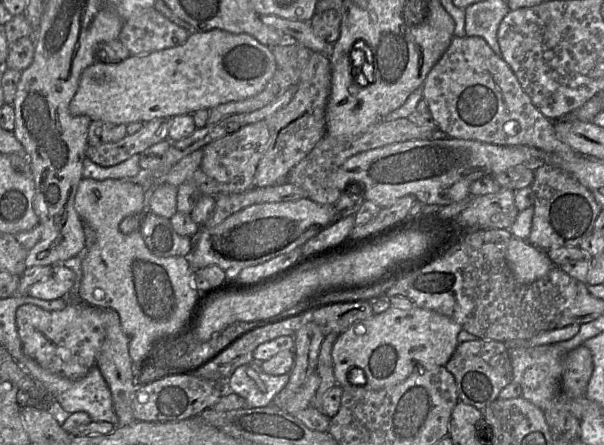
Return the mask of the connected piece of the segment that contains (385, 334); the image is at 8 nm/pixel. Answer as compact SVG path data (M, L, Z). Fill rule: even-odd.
M390 306L380 314L356 321L339 334L331 350L336 384L357 384L359 375L351 368L363 371L365 390L378 390L402 382L417 370L445 366L459 344L457 336L461 330L460 324L435 311Z

